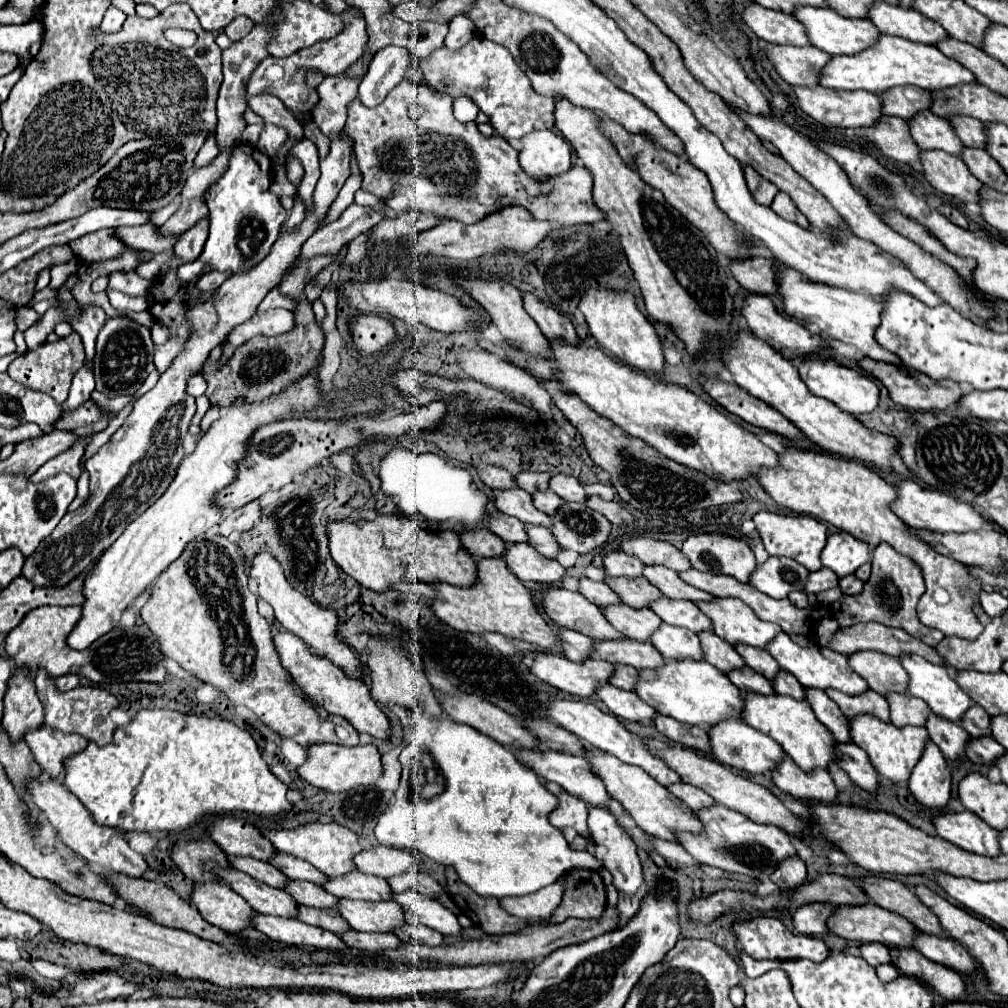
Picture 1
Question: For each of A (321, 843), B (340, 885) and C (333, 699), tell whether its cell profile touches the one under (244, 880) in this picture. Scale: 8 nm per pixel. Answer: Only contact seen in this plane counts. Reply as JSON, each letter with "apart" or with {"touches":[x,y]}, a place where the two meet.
{"A":"apart","B":"apart","C":"apart"}

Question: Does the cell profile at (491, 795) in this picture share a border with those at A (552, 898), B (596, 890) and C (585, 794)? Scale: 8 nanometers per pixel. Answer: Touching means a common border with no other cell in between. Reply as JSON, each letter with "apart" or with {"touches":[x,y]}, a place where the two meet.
{"A":{"touches":[528,894]},"B":{"touches":[580,867]},"C":{"touches":[527,764]}}

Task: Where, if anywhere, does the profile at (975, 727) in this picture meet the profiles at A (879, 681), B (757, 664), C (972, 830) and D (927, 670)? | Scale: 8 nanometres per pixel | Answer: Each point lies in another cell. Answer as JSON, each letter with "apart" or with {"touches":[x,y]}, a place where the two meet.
{"A":"apart","B":"apart","C":"apart","D":{"touches":[965,713]}}

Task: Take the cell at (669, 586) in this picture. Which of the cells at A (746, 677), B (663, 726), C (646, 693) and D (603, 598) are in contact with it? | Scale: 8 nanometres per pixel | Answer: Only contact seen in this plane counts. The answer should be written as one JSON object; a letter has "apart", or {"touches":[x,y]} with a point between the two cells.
{"A":"apart","B":"apart","C":"apart","D":"apart"}

